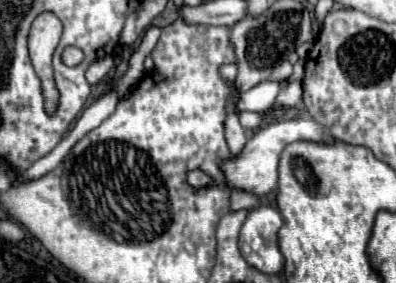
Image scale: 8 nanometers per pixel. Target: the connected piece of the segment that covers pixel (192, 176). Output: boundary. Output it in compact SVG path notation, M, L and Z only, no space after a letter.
M188 171L186 173L186 183L190 187L194 187L194 191L198 191L200 187L212 187L214 179L210 175L206 175L204 171Z

